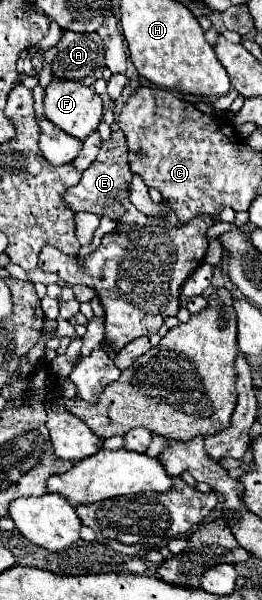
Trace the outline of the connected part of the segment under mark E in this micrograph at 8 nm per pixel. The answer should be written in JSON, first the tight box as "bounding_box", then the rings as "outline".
{"bounding_box":[64,130,148,230],"outline":[[[120,130],[112,132],[108,140],[100,142],[98,156],[90,164],[90,168],[82,172],[80,182],[64,192],[66,206],[74,214],[92,212],[96,216],[108,216],[108,218],[116,220],[118,226],[122,226],[122,228],[130,228],[132,230],[132,228],[146,226],[148,218],[140,210],[136,210],[136,206],[130,202],[128,188],[130,188],[130,182],[132,182],[132,172],[128,168],[126,156],[128,156],[128,150],[126,150],[126,142],[124,142],[124,134]]]}

